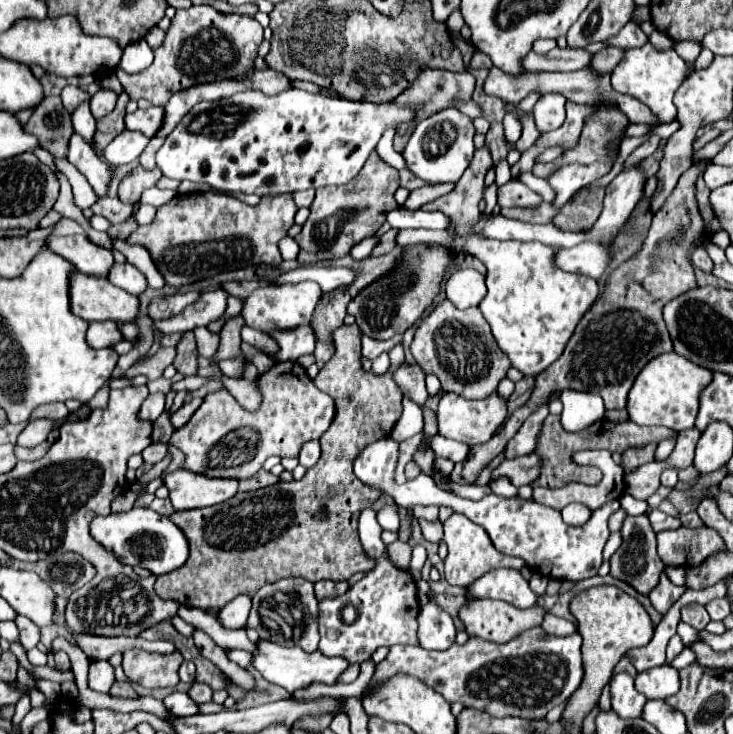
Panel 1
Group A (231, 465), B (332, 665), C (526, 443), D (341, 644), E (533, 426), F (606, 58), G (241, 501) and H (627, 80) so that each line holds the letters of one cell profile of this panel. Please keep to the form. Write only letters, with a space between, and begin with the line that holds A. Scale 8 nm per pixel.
A
B
C E
D
F
G
H

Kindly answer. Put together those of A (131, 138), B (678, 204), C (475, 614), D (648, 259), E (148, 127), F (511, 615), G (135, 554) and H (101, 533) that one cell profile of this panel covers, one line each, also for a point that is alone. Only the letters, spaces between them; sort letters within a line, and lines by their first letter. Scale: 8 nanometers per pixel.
A
B D
C F
E
G H

